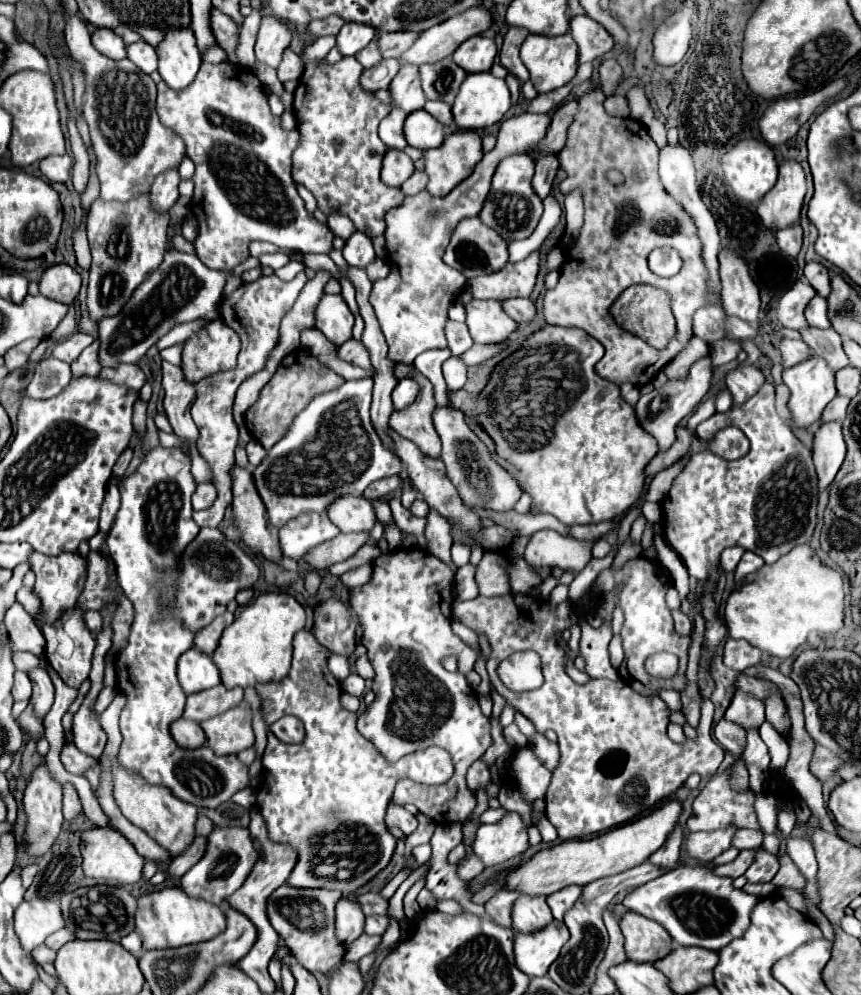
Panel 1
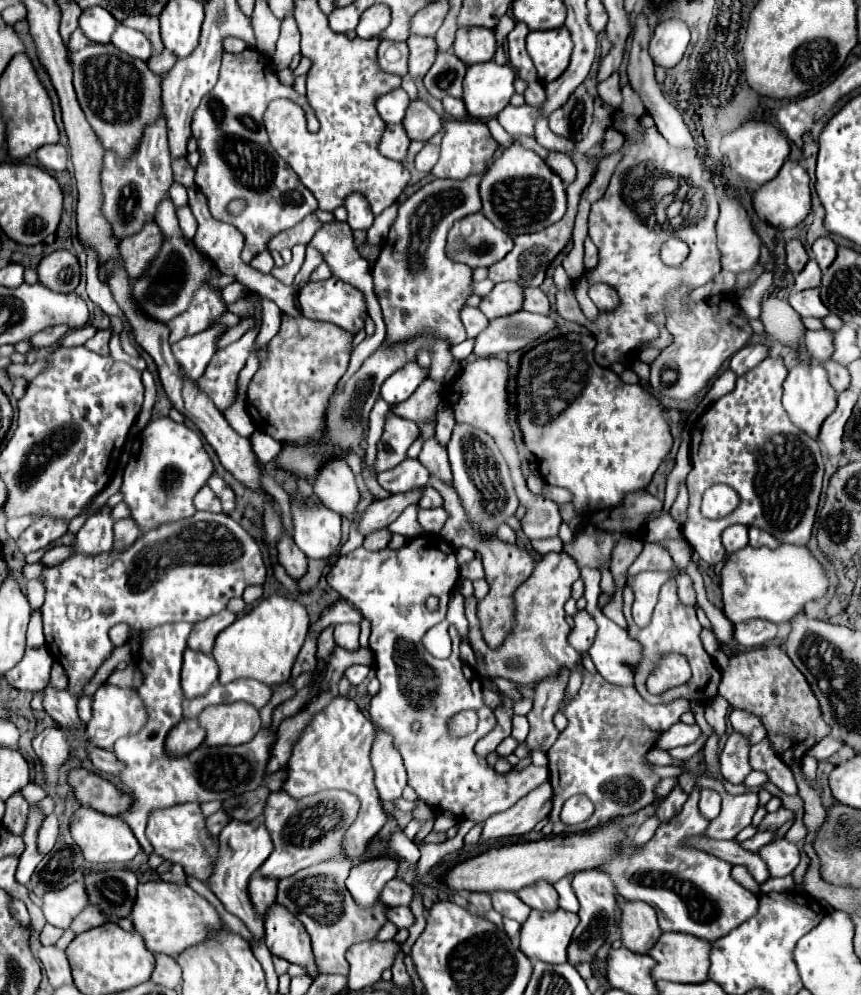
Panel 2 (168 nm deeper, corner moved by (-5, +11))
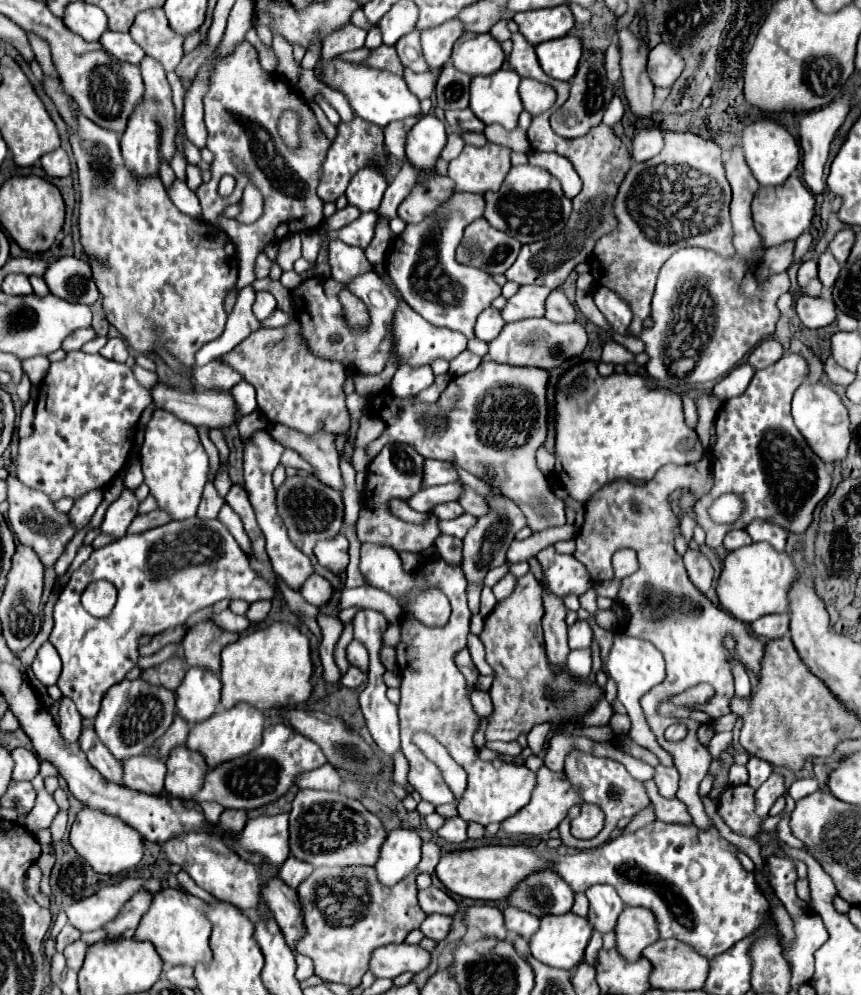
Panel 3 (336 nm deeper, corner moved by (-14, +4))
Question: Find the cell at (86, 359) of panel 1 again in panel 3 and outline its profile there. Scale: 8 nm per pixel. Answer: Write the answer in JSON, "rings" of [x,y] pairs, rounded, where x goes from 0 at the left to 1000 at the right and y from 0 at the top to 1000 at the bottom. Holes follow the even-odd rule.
{"rings":[[[128,340],[125,346],[116,352],[116,356],[125,362],[132,362],[132,364],[146,364],[146,360],[151,358],[142,340]]]}

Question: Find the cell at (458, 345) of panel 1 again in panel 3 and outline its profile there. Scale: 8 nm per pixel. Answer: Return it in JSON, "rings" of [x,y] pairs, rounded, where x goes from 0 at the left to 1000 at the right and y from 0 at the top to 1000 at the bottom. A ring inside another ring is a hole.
{"rings":[[[564,310],[555,318],[555,324],[553,324],[553,340],[562,342],[562,344],[569,344],[571,340],[578,338],[583,328],[585,328],[585,322],[583,322],[581,314],[574,312],[574,310]]]}

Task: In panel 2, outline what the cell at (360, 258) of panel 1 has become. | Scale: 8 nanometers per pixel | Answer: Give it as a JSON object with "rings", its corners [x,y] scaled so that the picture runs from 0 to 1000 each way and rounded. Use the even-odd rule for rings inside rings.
{"rings":[[[408,194],[401,198],[401,210],[405,214],[403,224],[410,232],[426,232],[433,226],[436,216],[431,214],[429,202],[419,194]]]}

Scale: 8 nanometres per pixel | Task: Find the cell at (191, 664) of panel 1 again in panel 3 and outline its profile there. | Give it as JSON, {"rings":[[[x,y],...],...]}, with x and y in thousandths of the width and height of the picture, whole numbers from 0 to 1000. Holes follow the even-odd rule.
{"rings":[[[223,669],[218,671],[211,687],[204,693],[204,712],[218,726],[242,724],[256,708],[258,685],[256,679],[242,671]]]}

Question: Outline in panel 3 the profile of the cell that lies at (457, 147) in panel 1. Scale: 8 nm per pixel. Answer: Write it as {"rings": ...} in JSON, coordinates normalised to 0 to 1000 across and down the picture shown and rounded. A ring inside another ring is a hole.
{"rings":[[[541,145],[532,159],[520,167],[520,177],[527,181],[530,193],[555,193],[581,189],[592,171],[592,149],[578,145],[562,145],[553,149]]]}

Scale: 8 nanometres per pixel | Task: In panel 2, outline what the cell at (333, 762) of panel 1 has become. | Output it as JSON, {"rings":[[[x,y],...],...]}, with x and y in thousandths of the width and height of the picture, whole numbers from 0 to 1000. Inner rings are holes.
{"rings":[[[389,701],[375,715],[364,719],[347,747],[340,751],[340,759],[333,769],[336,781],[329,789],[329,795],[333,795],[338,801],[352,801],[352,799],[370,797],[377,793],[401,793],[417,803],[419,807],[417,823],[405,831],[398,843],[401,859],[408,863],[422,859],[426,847],[449,827],[449,819],[443,811],[443,805],[433,787],[433,773],[429,765],[433,737],[436,737],[433,727],[417,715],[412,705],[403,701]]]}

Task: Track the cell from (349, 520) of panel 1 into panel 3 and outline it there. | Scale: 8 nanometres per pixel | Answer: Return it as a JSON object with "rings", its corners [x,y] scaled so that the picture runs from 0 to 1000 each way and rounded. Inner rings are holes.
{"rings":[[[314,426],[311,434],[328,448],[344,452],[365,470],[365,476],[374,486],[397,494],[400,482],[393,468],[395,458],[388,450],[388,436],[369,434],[367,438],[355,438],[325,426]]]}

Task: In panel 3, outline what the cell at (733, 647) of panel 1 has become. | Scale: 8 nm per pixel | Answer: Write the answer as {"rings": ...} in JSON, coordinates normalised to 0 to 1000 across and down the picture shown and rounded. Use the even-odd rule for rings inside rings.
{"rings":[[[897,617],[897,619],[885,619],[883,623],[871,627],[873,635],[880,641],[887,643],[901,643],[901,641],[911,641],[915,637],[915,617]]]}

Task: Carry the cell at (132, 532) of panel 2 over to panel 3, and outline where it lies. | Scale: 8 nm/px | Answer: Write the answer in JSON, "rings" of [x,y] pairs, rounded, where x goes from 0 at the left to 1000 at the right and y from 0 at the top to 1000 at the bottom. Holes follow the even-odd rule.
{"rings":[[[177,513],[167,519],[158,519],[153,523],[153,527],[149,529],[149,537],[165,537],[170,533],[177,533],[177,531],[184,531],[188,527],[195,527],[197,525],[197,519],[193,515],[186,515],[186,513]]]}

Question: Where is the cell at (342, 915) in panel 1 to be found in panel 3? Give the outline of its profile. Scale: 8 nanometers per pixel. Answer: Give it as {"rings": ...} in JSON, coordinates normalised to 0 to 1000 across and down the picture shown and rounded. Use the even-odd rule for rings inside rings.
{"rings":[[[469,832],[455,834],[441,852],[439,866],[434,868],[439,886],[453,892],[469,884],[469,880],[476,880],[488,866],[488,850],[490,844],[483,836]]]}

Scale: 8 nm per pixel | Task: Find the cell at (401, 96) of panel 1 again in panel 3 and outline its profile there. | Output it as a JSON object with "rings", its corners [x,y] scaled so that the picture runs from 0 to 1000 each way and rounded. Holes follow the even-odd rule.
{"rings":[[[520,20],[506,28],[492,30],[488,36],[492,58],[499,70],[513,68],[523,60],[523,52],[527,42],[537,36],[537,24],[532,20]]]}

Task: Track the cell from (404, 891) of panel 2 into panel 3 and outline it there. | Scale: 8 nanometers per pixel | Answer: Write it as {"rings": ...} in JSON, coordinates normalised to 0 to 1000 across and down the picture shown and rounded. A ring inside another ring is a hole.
{"rings":[[[506,890],[485,894],[485,909],[488,909],[488,913],[495,919],[518,919],[518,921],[525,921],[532,915],[530,907],[518,896],[509,894]]]}

